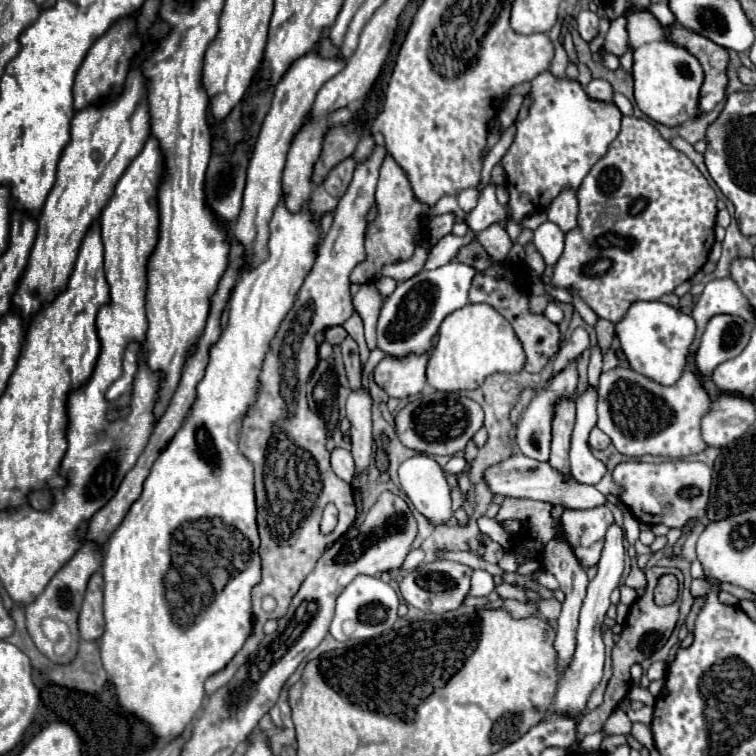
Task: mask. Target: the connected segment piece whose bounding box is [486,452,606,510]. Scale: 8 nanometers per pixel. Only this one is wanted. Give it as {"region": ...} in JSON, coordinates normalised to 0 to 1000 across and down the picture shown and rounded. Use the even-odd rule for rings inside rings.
{"region":[[[683,598],[675,608],[667,608],[664,614],[656,614],[653,619],[643,622],[643,635],[653,653],[675,656],[675,659],[701,659],[701,661],[717,661],[728,667],[743,667],[746,672],[757,675],[772,675],[772,672],[788,672],[802,667],[802,656],[796,656],[786,643],[765,640],[759,632],[746,635],[743,627],[733,624],[725,611],[701,608],[698,603],[690,603],[690,598]]]}

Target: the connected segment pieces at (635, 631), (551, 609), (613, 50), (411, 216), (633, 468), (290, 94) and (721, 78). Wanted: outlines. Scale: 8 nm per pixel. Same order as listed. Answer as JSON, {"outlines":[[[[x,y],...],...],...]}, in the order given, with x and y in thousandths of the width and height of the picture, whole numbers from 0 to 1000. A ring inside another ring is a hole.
{"outlines":[[[[865,749],[865,751],[854,751],[852,757],[854,757],[854,765],[857,765],[854,786],[852,786],[849,791],[844,791],[844,794],[833,802],[833,810],[831,810],[831,815],[828,815],[828,823],[825,823],[820,847],[815,849],[815,854],[812,854],[812,860],[810,860],[810,897],[807,897],[807,902],[804,902],[802,918],[799,918],[799,929],[796,929],[788,939],[775,942],[775,944],[767,950],[767,955],[762,958],[762,966],[765,966],[767,976],[775,974],[775,971],[783,971],[783,968],[794,968],[794,966],[799,963],[804,947],[817,937],[817,931],[828,923],[828,918],[831,918],[831,913],[833,913],[833,905],[836,905],[836,899],[833,899],[833,881],[836,881],[839,876],[849,876],[849,873],[857,868],[857,860],[854,860],[857,847],[865,847],[865,862],[873,860],[873,857],[881,852],[881,847],[886,844],[886,839],[889,839],[889,833],[892,833],[892,828],[894,828],[894,823],[898,820],[899,790],[894,796],[889,796],[886,802],[868,802],[862,783],[865,783],[865,775],[868,775],[868,765],[885,758],[893,759],[898,769],[898,776],[903,778],[905,763],[901,755],[892,750]]],[[[735,791],[730,794],[709,794],[706,796],[712,812],[728,823],[733,823],[738,815],[741,815],[741,804],[743,804],[743,796],[738,796]]],[[[823,19],[817,26],[812,26],[807,32],[807,40],[804,40],[794,66],[820,77],[828,69],[828,63],[831,63],[831,53],[828,53],[828,19]]],[[[516,204],[508,209],[503,222],[503,235],[497,246],[497,278],[500,278],[497,288],[487,294],[487,302],[484,302],[484,325],[481,325],[484,344],[476,347],[463,362],[463,370],[471,376],[495,373],[503,365],[505,352],[545,341],[548,328],[558,323],[558,315],[563,310],[558,302],[558,288],[569,278],[569,272],[550,265],[545,246],[537,235],[537,228],[526,220],[526,214]]],[[[897,608],[897,611],[820,611],[810,622],[810,635],[820,643],[817,659],[828,667],[836,683],[857,696],[878,693],[884,698],[905,698],[910,688],[926,688],[934,677],[937,648],[942,635],[942,622],[929,611]]],[[[415,69],[399,74],[392,79],[384,93],[376,98],[376,103],[365,111],[357,146],[347,161],[333,212],[328,220],[328,235],[325,235],[325,251],[323,251],[323,270],[315,291],[307,296],[310,312],[320,317],[325,328],[325,347],[341,349],[352,341],[352,317],[354,317],[354,294],[360,288],[360,280],[373,262],[373,225],[378,217],[378,204],[386,193],[386,185],[397,167],[402,164],[402,156],[410,148],[410,138],[415,138],[415,127],[426,116],[429,108],[434,108],[442,98],[447,98],[447,90],[452,90],[450,79],[429,79]]],[[[892,37],[884,53],[918,71],[934,95],[934,106],[929,111],[923,135],[926,153],[931,153],[960,127],[963,69],[960,63],[950,63],[950,58],[944,58],[942,53],[934,53],[931,48],[923,48],[921,42],[907,42],[902,37]]]]}

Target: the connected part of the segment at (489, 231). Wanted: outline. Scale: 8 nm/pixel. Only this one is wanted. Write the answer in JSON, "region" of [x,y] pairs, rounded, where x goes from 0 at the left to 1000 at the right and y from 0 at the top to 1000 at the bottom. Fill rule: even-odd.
{"region":[[[651,296],[640,307],[635,307],[632,320],[640,325],[640,331],[648,336],[648,341],[653,347],[667,347],[672,333],[675,333],[675,328],[677,328],[677,323],[680,323],[675,317],[672,307],[661,296]]]}

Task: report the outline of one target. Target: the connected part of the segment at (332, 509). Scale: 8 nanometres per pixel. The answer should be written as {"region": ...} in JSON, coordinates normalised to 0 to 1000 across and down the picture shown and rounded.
{"region":[[[434,667],[429,672],[429,683],[426,683],[426,693],[423,693],[423,701],[429,706],[437,706],[442,698],[444,698],[444,690],[447,690],[447,675],[442,667]]]}

